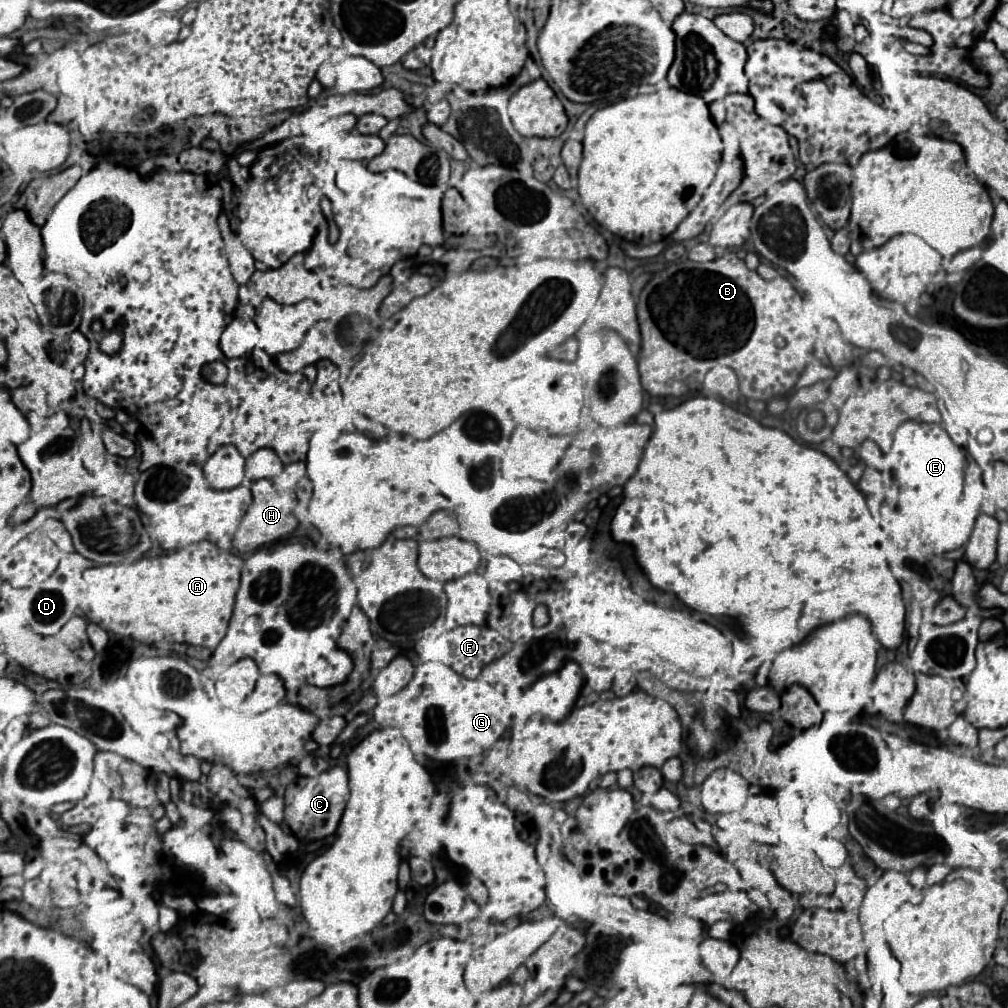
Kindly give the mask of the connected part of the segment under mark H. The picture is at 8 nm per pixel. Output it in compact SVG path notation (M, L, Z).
M258 479L250 485L250 491L252 491L252 505L248 507L248 511L244 513L242 521L240 521L240 527L234 535L234 549L240 551L242 555L248 555L248 553L254 553L258 547L266 545L266 543L272 543L288 533L292 533L296 527L298 527L298 521L296 517L292 515L292 505L294 505L294 499L288 495L288 493L280 493L274 489L274 485L268 481L268 479Z

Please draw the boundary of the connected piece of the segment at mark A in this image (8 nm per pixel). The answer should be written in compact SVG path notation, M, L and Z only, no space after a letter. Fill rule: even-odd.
M198 541L170 550L166 555L145 556L124 565L90 567L82 573L84 581L88 583L88 619L110 633L126 635L146 645L168 641L216 649L216 645L224 639L228 621L232 617L242 565L244 561L238 555L222 551L210 541Z

